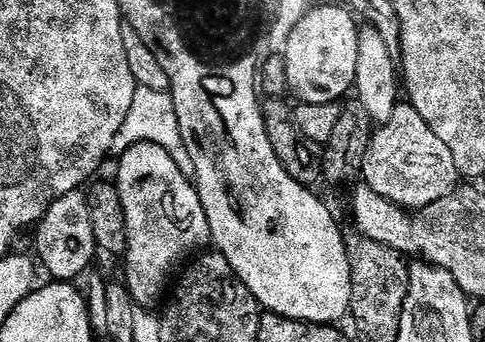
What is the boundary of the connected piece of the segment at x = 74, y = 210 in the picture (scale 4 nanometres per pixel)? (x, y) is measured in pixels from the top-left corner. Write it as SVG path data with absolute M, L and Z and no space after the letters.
M77 191L70 195L62 195L62 199L58 199L55 203L44 212L44 217L35 226L36 232L36 253L39 264L49 273L49 278L55 279L60 283L72 283L80 277L92 265L92 260L98 257L96 248L96 240L94 239L94 223L90 223L90 207L88 206L88 198L83 192Z

